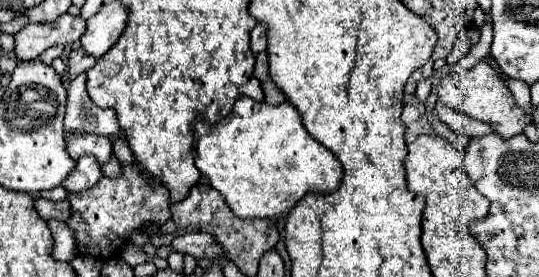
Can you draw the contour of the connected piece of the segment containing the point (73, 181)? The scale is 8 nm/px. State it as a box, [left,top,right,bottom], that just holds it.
[64,156,102,192]

